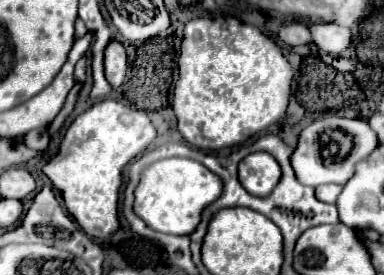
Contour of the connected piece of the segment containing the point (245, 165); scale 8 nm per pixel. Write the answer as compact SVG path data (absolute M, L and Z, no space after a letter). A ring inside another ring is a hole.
M254 152L238 166L240 184L258 198L266 198L280 182L282 170L276 158L268 152Z

